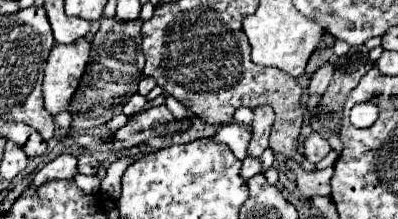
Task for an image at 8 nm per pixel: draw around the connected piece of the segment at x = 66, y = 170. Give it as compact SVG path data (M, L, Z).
M60 154L52 162L48 162L42 170L36 172L36 176L32 180L32 188L36 188L36 184L42 184L52 178L74 178L76 174L78 174L76 158L70 154Z

